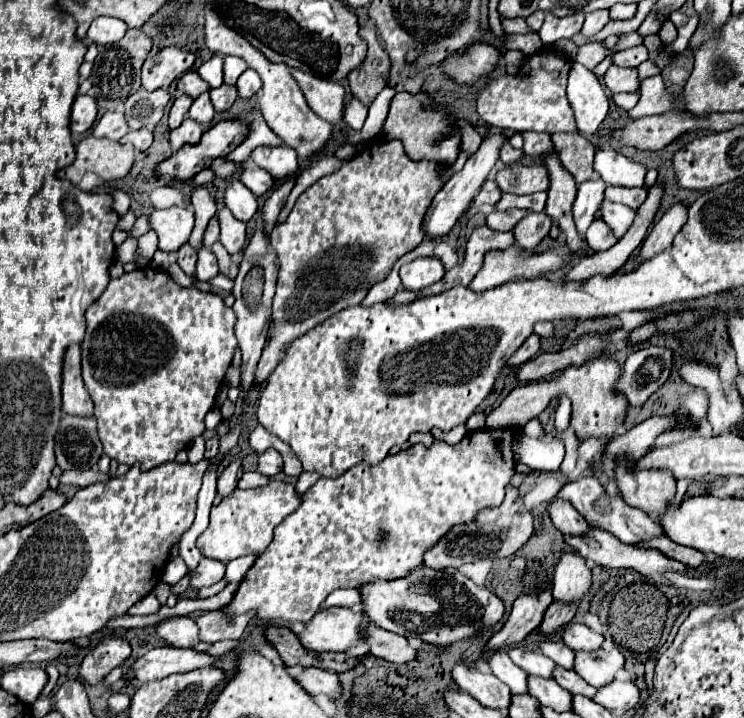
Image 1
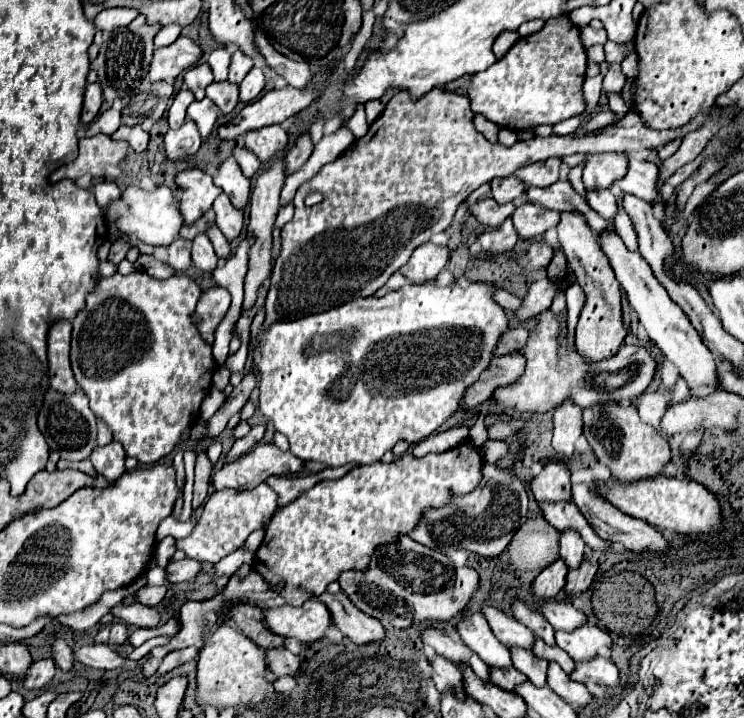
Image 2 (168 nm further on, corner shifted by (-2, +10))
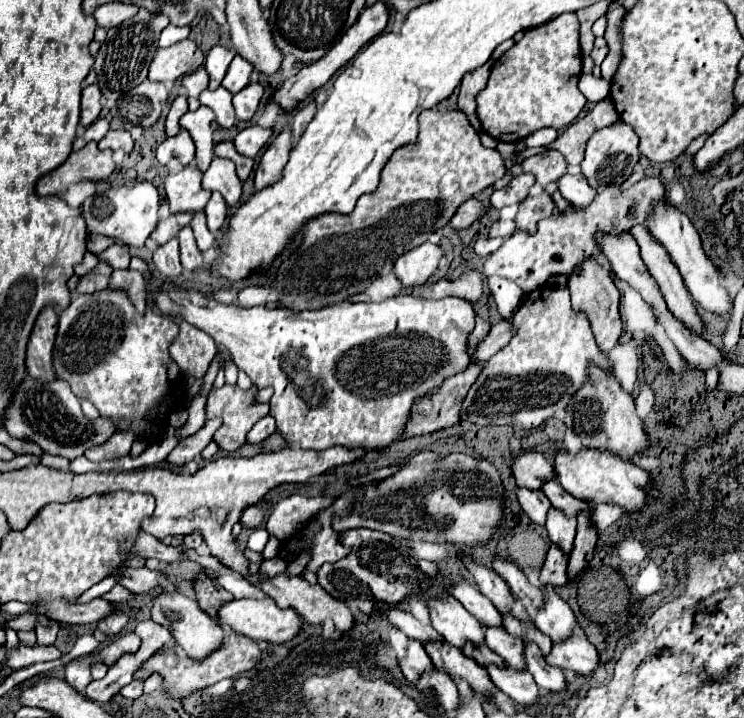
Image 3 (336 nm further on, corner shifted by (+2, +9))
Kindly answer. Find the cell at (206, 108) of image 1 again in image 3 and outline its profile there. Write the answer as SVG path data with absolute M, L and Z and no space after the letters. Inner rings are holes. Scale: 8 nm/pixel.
M200 106L196 112L186 112L180 118L180 126L192 134L192 140L196 144L198 168L202 172L206 172L206 168L212 162L212 148L214 148L212 122L214 122L214 114L212 110L208 110L208 106Z

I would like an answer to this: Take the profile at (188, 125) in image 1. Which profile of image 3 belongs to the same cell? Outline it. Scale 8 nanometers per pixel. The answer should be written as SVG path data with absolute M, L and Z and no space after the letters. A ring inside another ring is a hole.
M180 130L180 134L166 138L158 150L156 150L156 158L160 164L168 164L172 158L178 158L180 164L188 164L194 158L194 142L192 136L186 130Z

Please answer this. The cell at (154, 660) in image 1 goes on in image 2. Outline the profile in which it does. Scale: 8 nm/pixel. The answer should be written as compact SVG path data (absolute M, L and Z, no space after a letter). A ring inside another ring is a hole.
M96 643L74 649L74 659L86 667L92 667L92 669L118 669L118 667L142 669L142 665L146 661L146 657L140 661L128 661L128 659L120 657L112 647L96 645Z

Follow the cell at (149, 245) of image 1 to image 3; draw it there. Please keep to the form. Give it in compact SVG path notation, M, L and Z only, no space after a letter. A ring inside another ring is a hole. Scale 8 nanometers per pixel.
M112 244L102 254L98 254L98 258L108 262L114 270L116 268L128 268L128 264L130 264L130 252L124 248L124 244Z

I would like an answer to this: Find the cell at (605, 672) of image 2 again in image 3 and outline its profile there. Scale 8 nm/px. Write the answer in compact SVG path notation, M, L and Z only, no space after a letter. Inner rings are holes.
M574 634L566 642L554 644L546 662L562 670L574 670L576 674L588 676L600 666L600 654L584 634Z

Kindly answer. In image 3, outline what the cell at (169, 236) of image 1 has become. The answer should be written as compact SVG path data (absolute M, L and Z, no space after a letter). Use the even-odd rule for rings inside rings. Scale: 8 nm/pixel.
M142 182L142 184L134 184L134 186L118 186L118 188L106 190L106 192L98 192L94 196L86 198L80 210L84 212L90 234L112 236L128 246L142 248L146 238L156 230L156 224L160 220L158 208L160 208L158 188L150 182Z

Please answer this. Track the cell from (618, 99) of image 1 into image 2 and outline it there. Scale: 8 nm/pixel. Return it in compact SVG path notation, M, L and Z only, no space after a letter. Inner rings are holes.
M610 63L608 72L603 79L603 89L604 91L620 93L625 84L625 76L621 70L621 65L619 63Z

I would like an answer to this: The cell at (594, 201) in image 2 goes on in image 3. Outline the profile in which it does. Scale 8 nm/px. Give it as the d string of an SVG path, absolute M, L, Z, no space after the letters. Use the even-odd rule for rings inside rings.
M564 174L558 180L558 190L574 206L588 206L588 202L592 202L592 198L596 198L596 190L592 186L588 186L588 182L582 174L576 174L576 176Z

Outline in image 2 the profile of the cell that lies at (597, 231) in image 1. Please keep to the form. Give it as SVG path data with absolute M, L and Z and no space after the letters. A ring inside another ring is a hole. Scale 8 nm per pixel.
M620 235L600 237L600 245L602 245L602 251L606 253L606 257L610 259L610 265L626 293L630 307L638 313L638 321L646 329L648 337L662 349L662 353L668 357L668 361L672 361L678 367L680 377L688 383L688 387L692 391L702 385L720 387L720 381L716 377L716 361L714 361L710 349L706 349L706 345L702 343L702 337L696 333L696 329L692 329L692 323L688 321L688 317L684 317L684 311L680 307L676 307L676 303L668 297L666 289L656 281L650 265L644 263L640 253L630 253L626 249L626 245L622 243Z

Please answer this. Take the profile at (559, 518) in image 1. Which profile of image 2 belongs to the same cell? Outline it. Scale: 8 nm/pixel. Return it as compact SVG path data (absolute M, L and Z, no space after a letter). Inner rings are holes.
M550 461L530 481L530 491L536 501L572 501L570 497L570 471L562 461Z

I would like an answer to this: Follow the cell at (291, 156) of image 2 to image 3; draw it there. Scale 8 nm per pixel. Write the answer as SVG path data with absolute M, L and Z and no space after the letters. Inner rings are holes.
M310 102L310 104L306 104L306 106L294 116L294 122L292 122L292 140L294 140L294 144L300 140L300 134L304 134L306 126L308 126L310 120L314 118L314 114L316 114L316 104Z

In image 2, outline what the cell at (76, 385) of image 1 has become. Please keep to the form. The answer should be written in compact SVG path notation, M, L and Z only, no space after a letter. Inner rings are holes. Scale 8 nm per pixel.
M66 319L54 321L48 329L48 371L50 387L60 393L74 393L76 381L70 369L70 333L72 323Z

